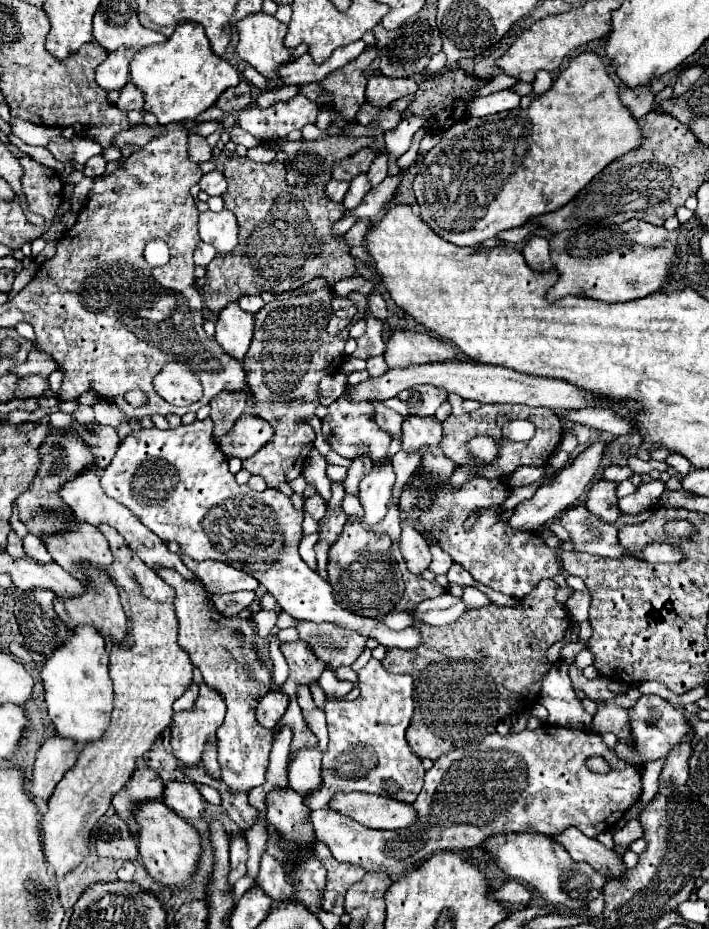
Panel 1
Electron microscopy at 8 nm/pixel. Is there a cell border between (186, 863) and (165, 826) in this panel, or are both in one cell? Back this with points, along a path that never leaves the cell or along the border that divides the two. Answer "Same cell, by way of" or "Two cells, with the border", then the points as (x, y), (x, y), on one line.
Same cell, by way of (173, 853)

